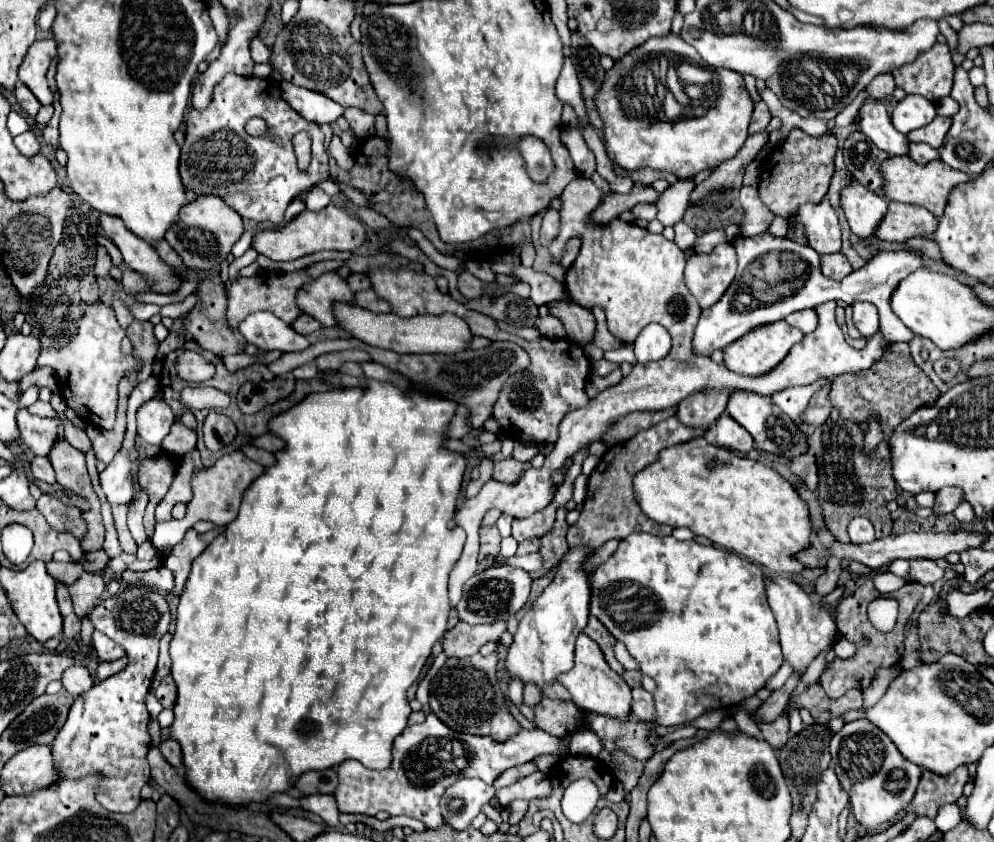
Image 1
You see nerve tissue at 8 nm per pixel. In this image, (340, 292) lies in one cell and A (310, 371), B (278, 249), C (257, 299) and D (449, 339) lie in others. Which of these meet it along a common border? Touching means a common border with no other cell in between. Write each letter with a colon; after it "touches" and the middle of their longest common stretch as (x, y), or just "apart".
A: apart
B: apart
C: touches (295, 294)
D: touches (331, 310)

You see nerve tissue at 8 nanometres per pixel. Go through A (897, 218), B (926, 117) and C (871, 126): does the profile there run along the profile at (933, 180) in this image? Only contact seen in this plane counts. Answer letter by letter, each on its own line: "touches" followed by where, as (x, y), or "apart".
A: touches (915, 204)
B: apart
C: touches (898, 154)

